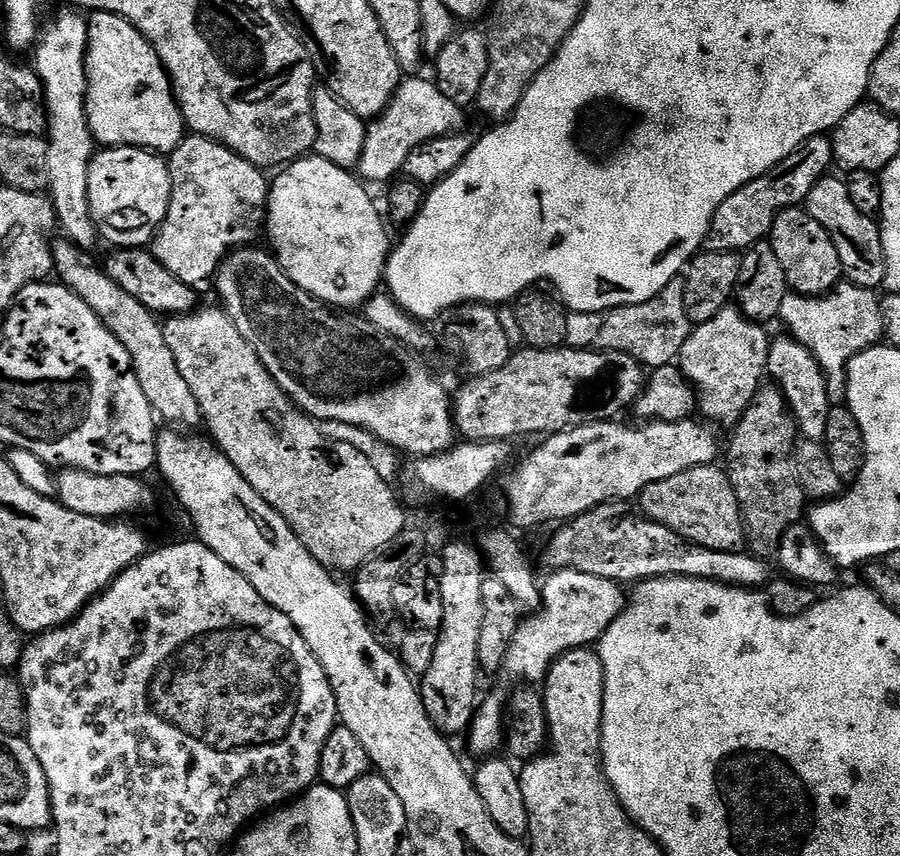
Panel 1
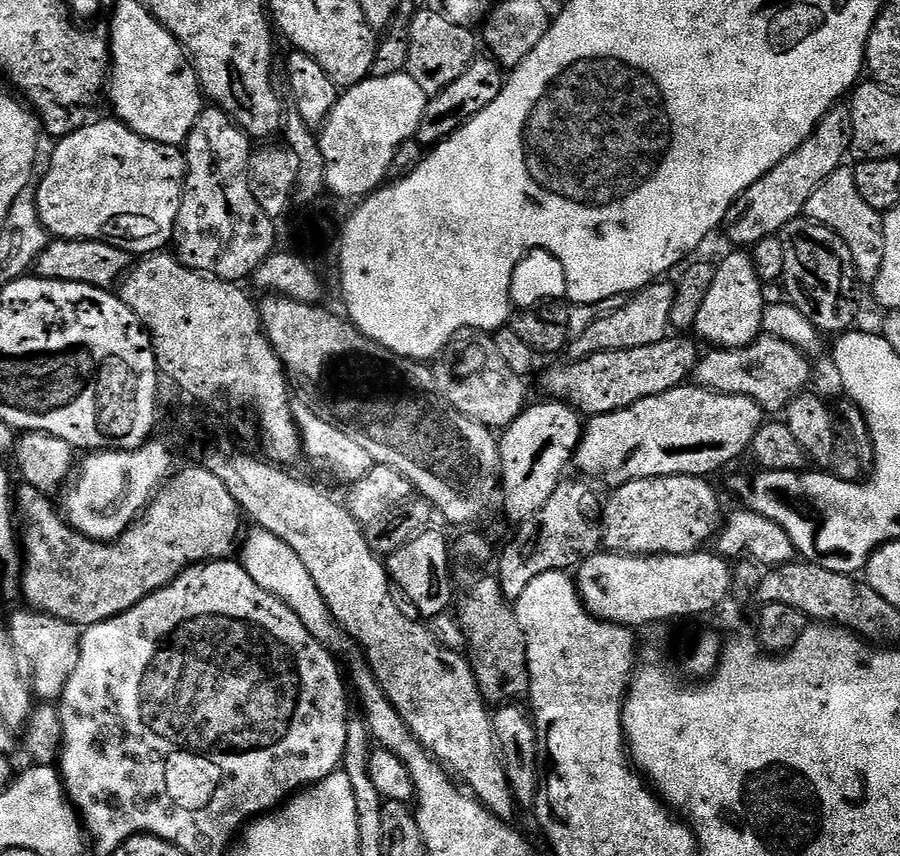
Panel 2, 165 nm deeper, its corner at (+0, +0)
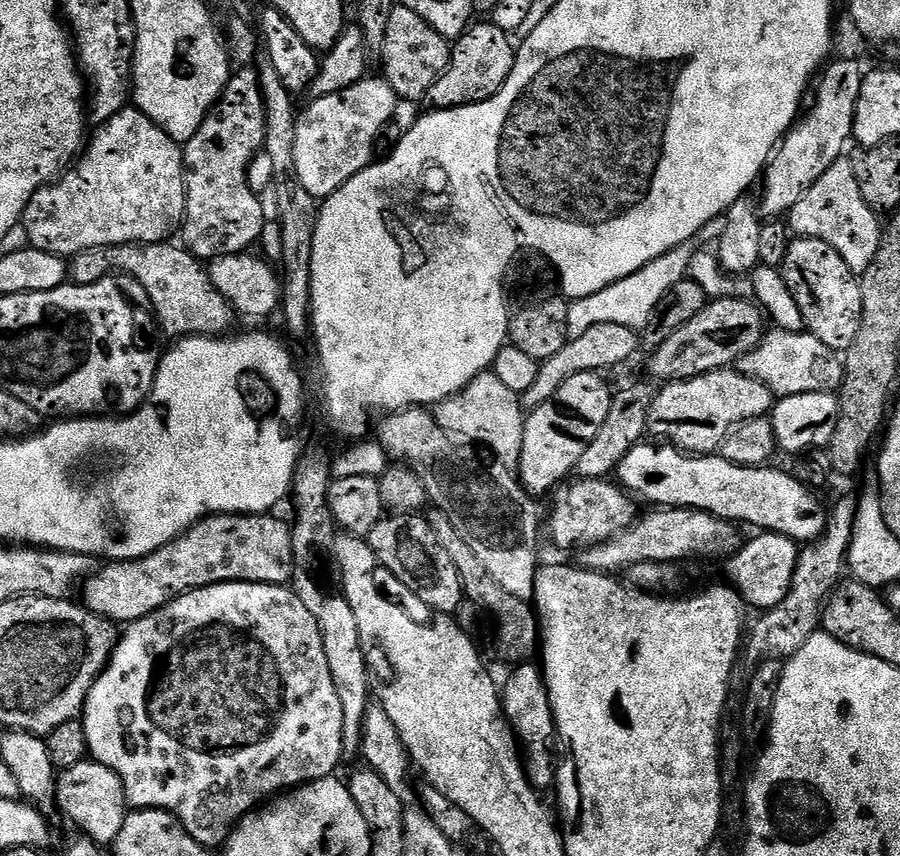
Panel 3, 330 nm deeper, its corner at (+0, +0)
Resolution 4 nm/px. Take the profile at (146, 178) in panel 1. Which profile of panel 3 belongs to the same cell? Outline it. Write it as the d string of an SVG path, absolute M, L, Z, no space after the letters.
M129 106L121 110L118 114L114 114L114 118L107 120L105 124L99 125L95 129L96 132L91 133L90 139L87 141L86 147L83 149L82 155L61 175L50 184L38 189L30 198L30 202L26 206L22 217L22 225L28 235L28 243L38 250L46 250L46 254L54 254L55 256L63 256L71 258L77 256L80 252L87 252L89 248L105 248L106 246L114 246L115 244L162 244L169 239L168 236L172 231L179 229L184 222L184 207L186 206L187 192L184 191L184 149L176 143L174 138L170 138L170 134L166 134L166 130L162 130L150 118L146 118L146 114L142 114L139 108Z

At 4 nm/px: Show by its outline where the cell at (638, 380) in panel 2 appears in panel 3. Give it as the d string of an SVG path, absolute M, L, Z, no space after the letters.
M713 299L699 314L690 318L682 330L674 330L662 346L651 349L648 372L657 376L652 378L671 382L705 376L708 372L735 365L746 353L758 347L766 333L766 316L751 299L748 300Z

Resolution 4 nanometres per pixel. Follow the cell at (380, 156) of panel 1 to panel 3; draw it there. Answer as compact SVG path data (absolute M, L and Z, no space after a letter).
M368 76L340 93L317 98L311 104L297 117L295 170L311 196L325 200L373 161L376 140L393 118L400 100L387 80Z

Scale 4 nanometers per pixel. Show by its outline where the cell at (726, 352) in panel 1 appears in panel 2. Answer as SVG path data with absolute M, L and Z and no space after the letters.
M732 250L732 253L725 258L721 264L715 265L716 273L710 291L706 293L706 302L702 302L702 310L698 310L698 318L694 325L694 332L701 341L712 344L713 349L717 348L740 348L746 347L762 335L762 314L766 307L764 303L764 284L760 275L756 273L756 267L751 255L744 250Z

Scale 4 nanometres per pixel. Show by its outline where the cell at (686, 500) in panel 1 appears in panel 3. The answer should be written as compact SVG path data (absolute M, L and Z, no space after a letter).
M583 478L565 482L555 489L556 501L552 504L552 517L547 517L546 532L560 548L583 550L606 542L638 519L637 501L625 494L611 479L586 480Z

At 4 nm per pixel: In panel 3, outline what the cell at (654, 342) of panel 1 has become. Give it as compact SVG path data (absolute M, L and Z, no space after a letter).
M602 322L598 326L590 326L590 330L586 330L586 334L569 340L566 346L562 346L562 350L558 350L558 354L554 354L554 358L543 361L539 365L534 384L523 392L522 403L528 410L542 406L542 402L546 402L550 398L554 398L554 394L558 394L558 390L562 386L562 382L566 382L566 378L574 378L574 374L583 372L603 373L604 368L616 368L619 364L626 363L636 351L641 351L641 348L642 340L635 328L618 326L615 322Z

